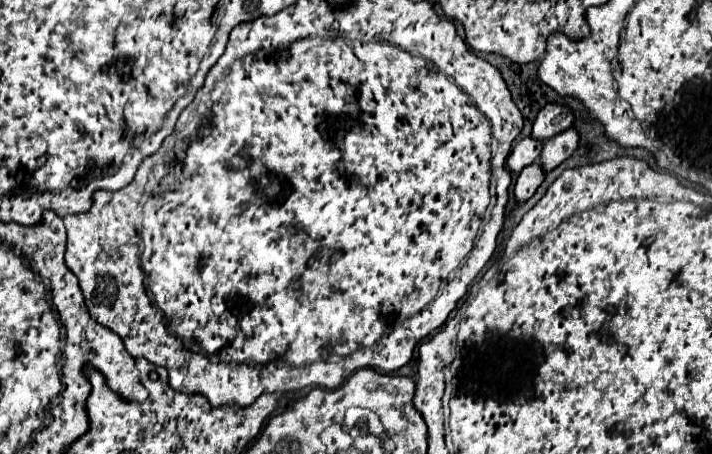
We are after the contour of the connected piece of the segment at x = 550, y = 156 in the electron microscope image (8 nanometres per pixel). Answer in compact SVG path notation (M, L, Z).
M567 129L567 133L559 133L559 137L551 137L551 141L545 143L543 153L541 153L541 167L545 173L553 171L559 167L563 161L567 161L579 143L579 133L577 129Z

